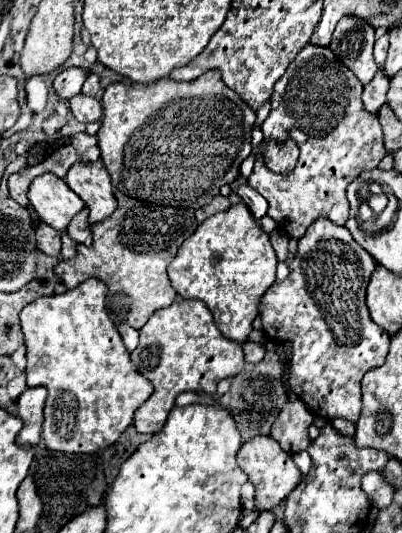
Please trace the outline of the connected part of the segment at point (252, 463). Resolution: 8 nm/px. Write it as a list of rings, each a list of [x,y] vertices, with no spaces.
[[[257,436],[245,442],[237,454],[237,464],[243,468],[243,472],[249,476],[249,480],[255,486],[255,506],[257,510],[271,510],[277,504],[281,504],[289,492],[301,482],[301,472],[295,466],[293,458],[281,450],[281,446],[271,440],[269,436]]]

